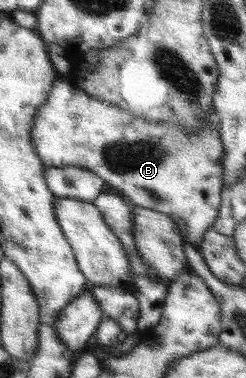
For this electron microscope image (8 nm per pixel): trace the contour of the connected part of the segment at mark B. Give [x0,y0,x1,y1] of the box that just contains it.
[32,76,224,246]

